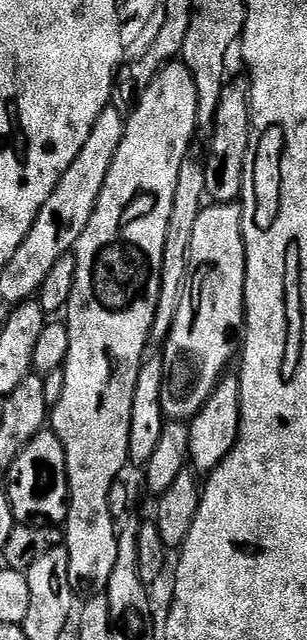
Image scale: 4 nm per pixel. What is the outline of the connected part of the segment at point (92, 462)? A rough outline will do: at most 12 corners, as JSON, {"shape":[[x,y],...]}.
{"shape":[[158,69],[75,247],[51,430],[78,599],[104,595],[195,80]]}

